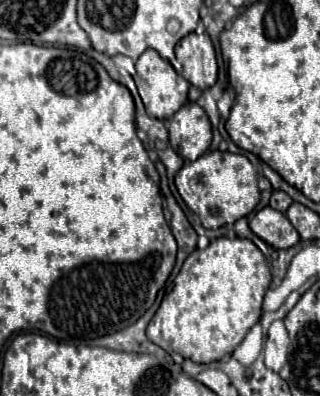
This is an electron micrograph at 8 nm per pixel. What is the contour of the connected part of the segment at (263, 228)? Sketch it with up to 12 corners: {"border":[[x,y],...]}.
{"border":[[269,206],[249,228],[273,248],[291,248],[299,234],[283,212]]}

